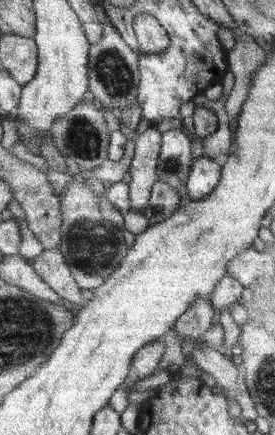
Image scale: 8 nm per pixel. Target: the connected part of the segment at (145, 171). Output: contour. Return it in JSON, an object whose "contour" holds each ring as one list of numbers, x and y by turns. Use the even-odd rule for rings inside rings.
{"contour":[[152,125,139,134,132,142,135,147,134,158,130,169,132,175,130,200,133,210,147,211,151,190,157,180,157,166,162,148,162,132]]}

